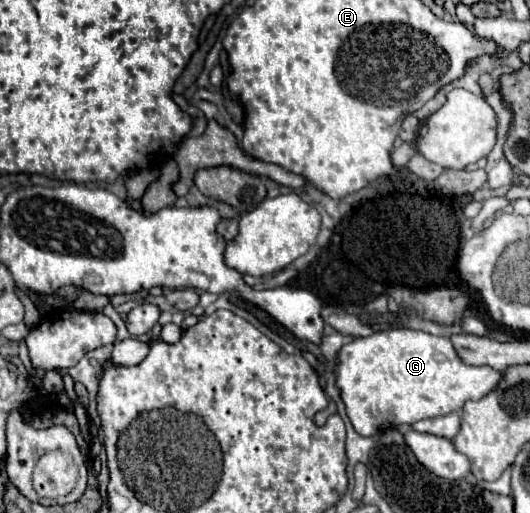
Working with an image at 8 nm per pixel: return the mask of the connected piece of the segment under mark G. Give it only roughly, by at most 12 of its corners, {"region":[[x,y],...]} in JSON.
{"region":[[389,329],[343,345],[355,431],[455,413],[503,379],[449,337]]}

